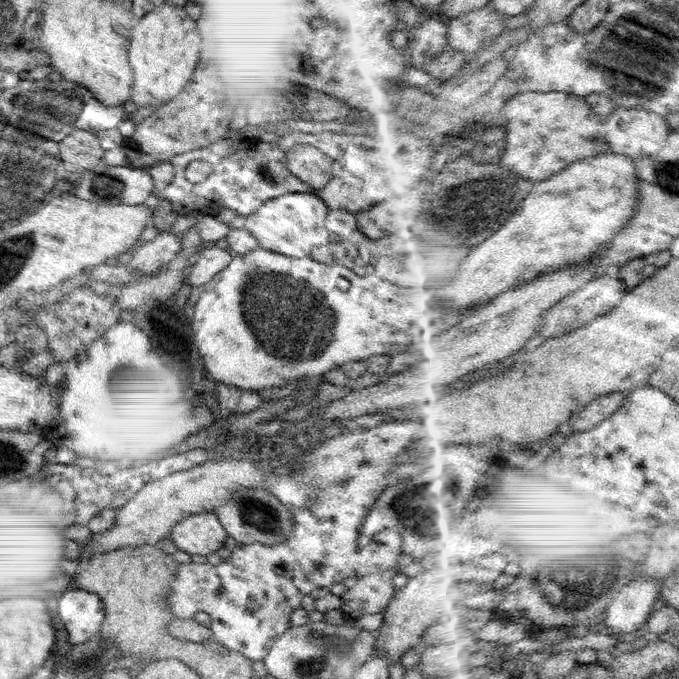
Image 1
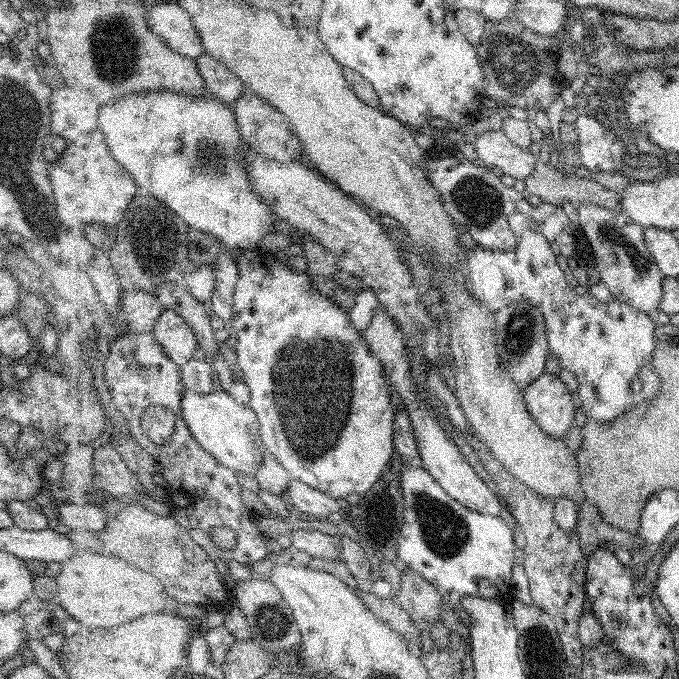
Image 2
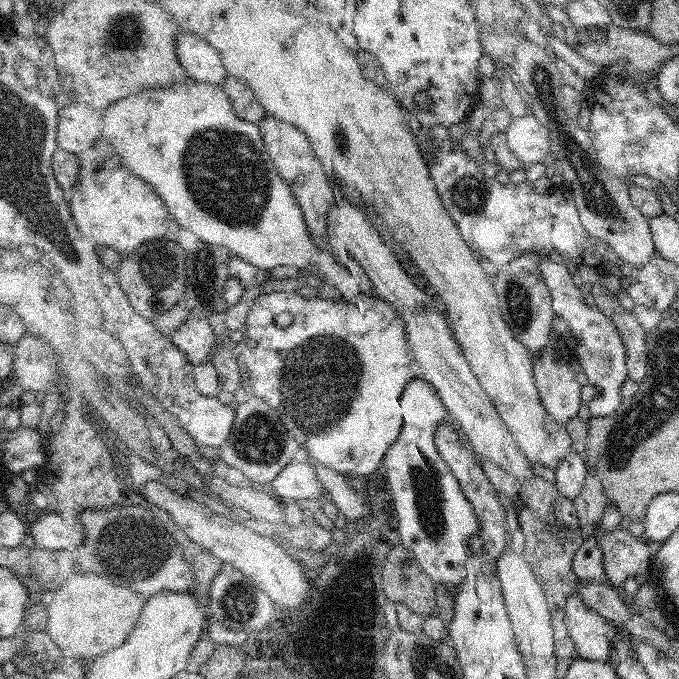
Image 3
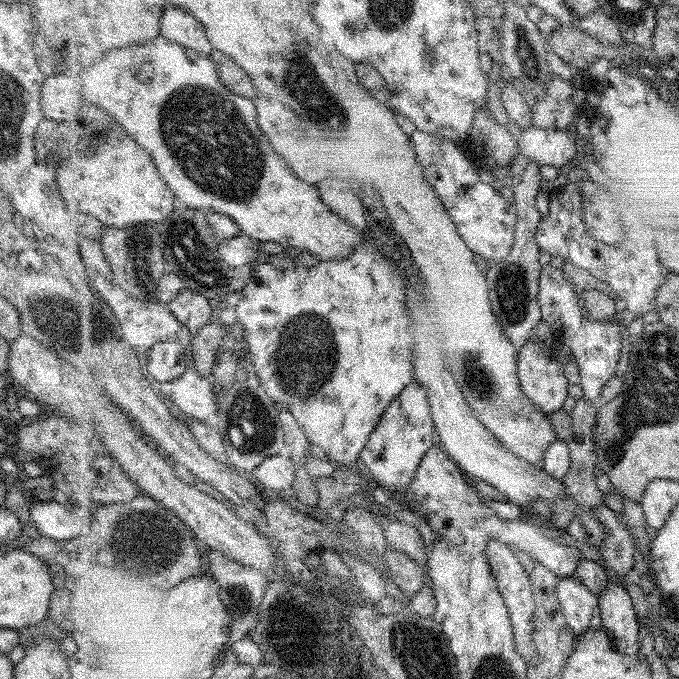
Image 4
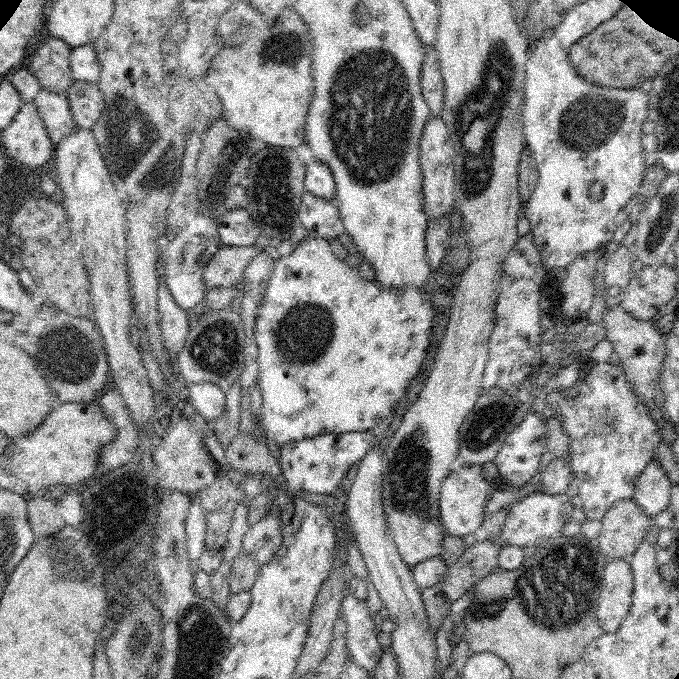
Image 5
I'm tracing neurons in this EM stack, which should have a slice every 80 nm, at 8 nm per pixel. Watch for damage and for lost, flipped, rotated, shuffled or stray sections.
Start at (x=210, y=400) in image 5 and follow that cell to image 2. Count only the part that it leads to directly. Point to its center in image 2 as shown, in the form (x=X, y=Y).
(x=312, y=503)

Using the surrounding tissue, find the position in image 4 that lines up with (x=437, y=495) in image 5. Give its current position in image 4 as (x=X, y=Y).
(x=515, y=382)

